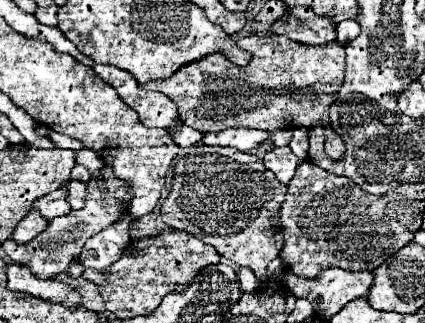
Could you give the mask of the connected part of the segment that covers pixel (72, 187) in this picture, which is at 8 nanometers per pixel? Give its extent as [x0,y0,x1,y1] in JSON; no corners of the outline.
[66,181,86,209]

